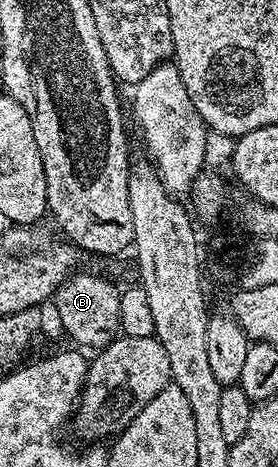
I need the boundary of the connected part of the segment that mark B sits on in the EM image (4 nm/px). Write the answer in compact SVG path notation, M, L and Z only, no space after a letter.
M74 272L63 283L51 299L51 306L57 309L57 318L70 338L70 343L84 348L89 352L96 352L108 346L118 337L121 325L119 324L119 300L121 290L113 282L105 278L96 278L93 274Z

